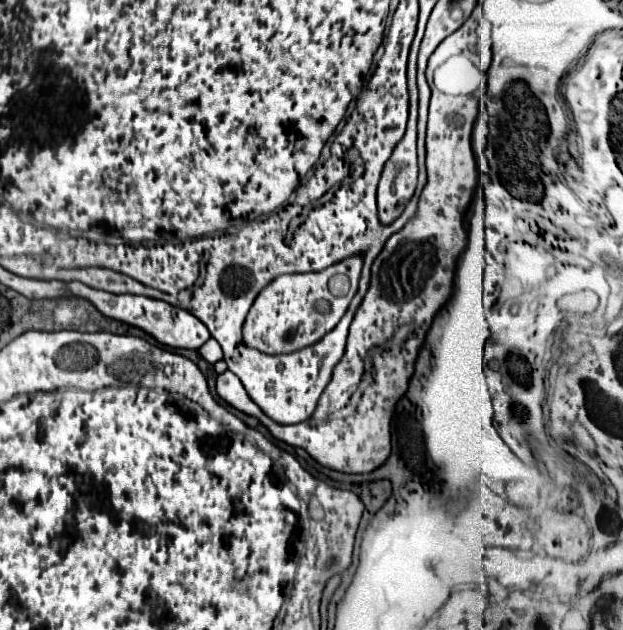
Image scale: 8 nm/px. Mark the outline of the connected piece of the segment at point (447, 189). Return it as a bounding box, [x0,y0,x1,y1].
[217,61,485,473]

